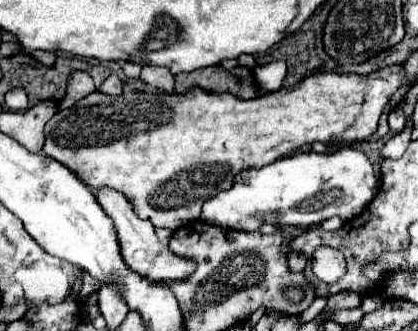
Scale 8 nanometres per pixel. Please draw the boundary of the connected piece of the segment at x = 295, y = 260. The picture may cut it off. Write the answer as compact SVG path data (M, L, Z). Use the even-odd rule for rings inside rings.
M290 252L290 254L288 254L288 266L290 266L290 272L302 272L304 266L306 266L304 254L300 254L300 252Z

